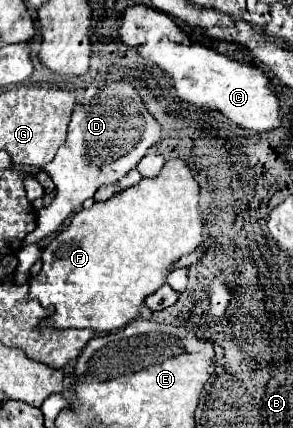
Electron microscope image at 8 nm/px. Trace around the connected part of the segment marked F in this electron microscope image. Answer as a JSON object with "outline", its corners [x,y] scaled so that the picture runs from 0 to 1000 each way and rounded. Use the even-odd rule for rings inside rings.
{"outline":[[[577,374],[536,416],[488,416],[474,430],[406,449],[365,472],[324,472],[297,491],[270,491],[242,509],[242,523],[167,565],[140,593],[140,636],[99,650],[99,696],[133,701],[140,715],[188,720],[133,762],[188,771],[311,766],[331,785],[433,762],[468,743],[495,696],[563,664],[577,621],[590,621],[604,603],[659,589],[679,570],[679,435],[625,374]]]}

